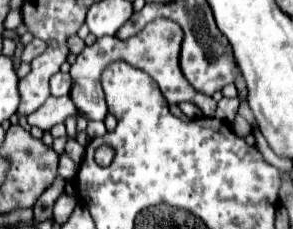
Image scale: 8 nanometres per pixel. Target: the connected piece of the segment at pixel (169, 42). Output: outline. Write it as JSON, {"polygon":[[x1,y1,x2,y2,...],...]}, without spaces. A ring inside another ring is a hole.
{"polygon":[[167,18,151,20,151,24,147,24,139,34,131,36,129,40,119,40,115,36,97,38,97,42,87,46,77,56,75,64,71,66,71,78,73,78,71,98,77,106,77,110,81,114,85,114,87,120,103,120,107,116,105,94,101,88,101,72,109,64,113,64,117,60,125,60,133,68,145,70,159,84,159,88,161,88,161,92,169,104,179,104,179,102,189,100,203,112,203,116,215,116,217,102,211,96,203,96,201,92,195,92,195,88,191,88,191,84,187,82,187,78,183,76,183,72,179,68,181,42,183,42,183,30,179,28,179,24,175,24,173,20,167,20]]}

